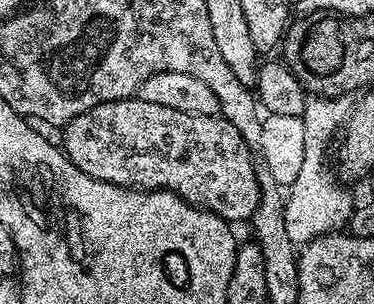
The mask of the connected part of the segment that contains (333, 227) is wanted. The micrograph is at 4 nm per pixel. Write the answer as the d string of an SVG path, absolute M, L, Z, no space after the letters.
M311 97L305 105L302 115L305 158L296 179L285 191L285 229L296 245L306 245L322 235L342 232L350 224L353 210L351 195L345 188L338 187L343 185L337 182L336 172L329 162L329 148L347 117L347 102L343 97Z

